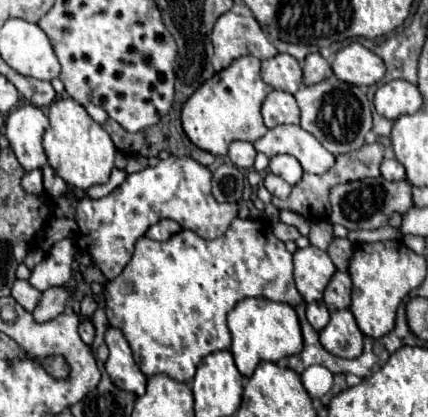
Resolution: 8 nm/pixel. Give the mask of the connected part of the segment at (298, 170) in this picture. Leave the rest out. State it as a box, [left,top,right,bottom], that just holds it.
[270,155,302,185]

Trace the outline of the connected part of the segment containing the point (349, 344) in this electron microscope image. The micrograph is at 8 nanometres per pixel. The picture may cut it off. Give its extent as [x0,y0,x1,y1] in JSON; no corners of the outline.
[320,309,362,359]

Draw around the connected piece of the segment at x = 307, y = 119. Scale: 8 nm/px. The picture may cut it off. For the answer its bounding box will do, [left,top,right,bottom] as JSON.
[294,77,372,153]

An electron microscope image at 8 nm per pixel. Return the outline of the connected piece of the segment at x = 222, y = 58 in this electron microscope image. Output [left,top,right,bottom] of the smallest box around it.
[212,11,278,71]

